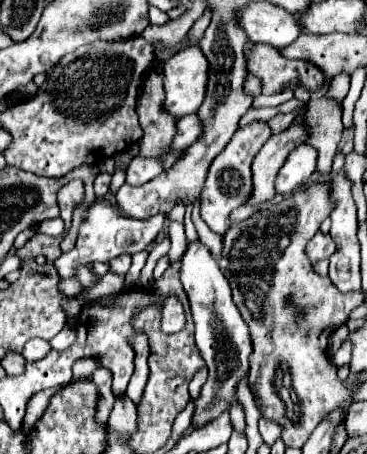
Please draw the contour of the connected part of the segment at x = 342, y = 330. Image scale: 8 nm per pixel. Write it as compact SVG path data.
M341 325L337 331L333 331L333 333L329 335L329 347L331 347L331 353L335 353L335 351L341 347L341 343L347 339L347 335L349 335L347 325Z

